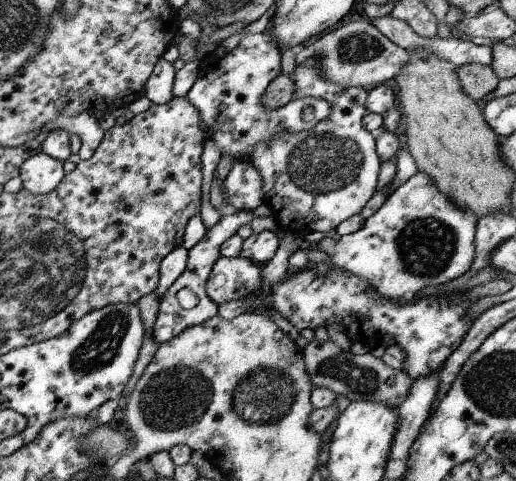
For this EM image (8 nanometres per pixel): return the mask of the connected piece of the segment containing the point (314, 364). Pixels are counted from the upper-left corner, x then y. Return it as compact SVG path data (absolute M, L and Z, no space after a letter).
M315 339L303 352L306 373L310 375L312 389L324 387L334 393L345 395L351 402L372 401L396 409L404 403L404 399L410 393L413 382L411 377L402 370L388 366L381 358L374 357L371 351L363 355L356 355L351 351L341 352L340 345L334 341Z

